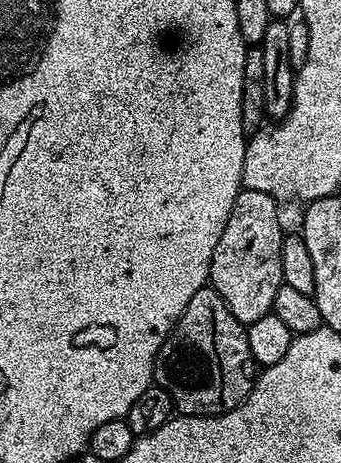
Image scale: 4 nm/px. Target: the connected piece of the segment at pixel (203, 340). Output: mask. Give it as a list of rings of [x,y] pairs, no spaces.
[[[211,285],[194,292],[190,304],[186,304],[186,312],[182,312],[162,344],[152,369],[155,385],[172,397],[173,407],[181,415],[196,414],[200,418],[224,414],[240,405],[251,392],[257,373],[256,361],[250,356],[245,323],[232,315]]]

